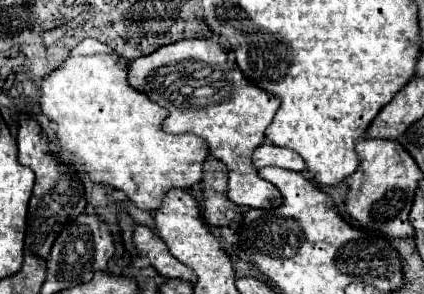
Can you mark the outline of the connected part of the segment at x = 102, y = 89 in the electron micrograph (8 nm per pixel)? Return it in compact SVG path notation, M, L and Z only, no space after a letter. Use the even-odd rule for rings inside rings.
M85 39L71 51L71 57L61 69L45 77L41 85L41 111L57 123L57 137L63 147L61 153L57 153L59 159L83 161L95 183L105 183L125 191L139 209L157 211L169 189L189 189L203 179L203 163L209 157L209 147L197 135L165 133L161 125L169 115L167 109L153 103L145 93L133 89L127 81L127 73L129 61L125 61L109 45L99 43L97 39Z

